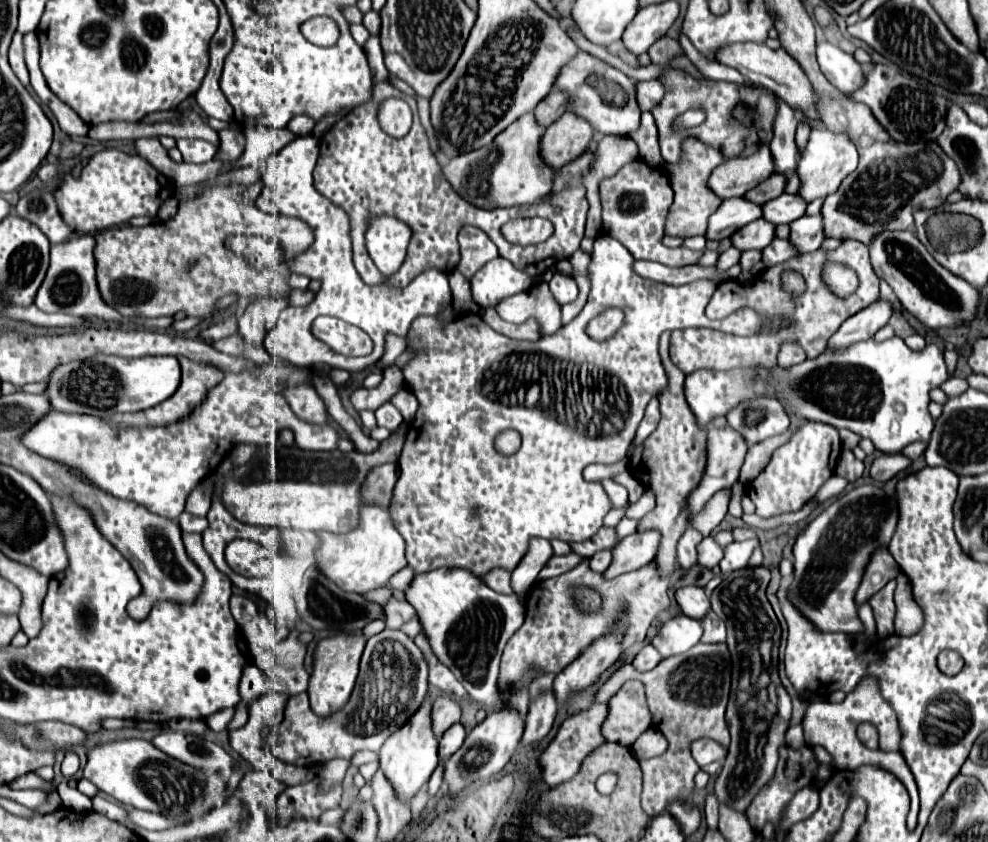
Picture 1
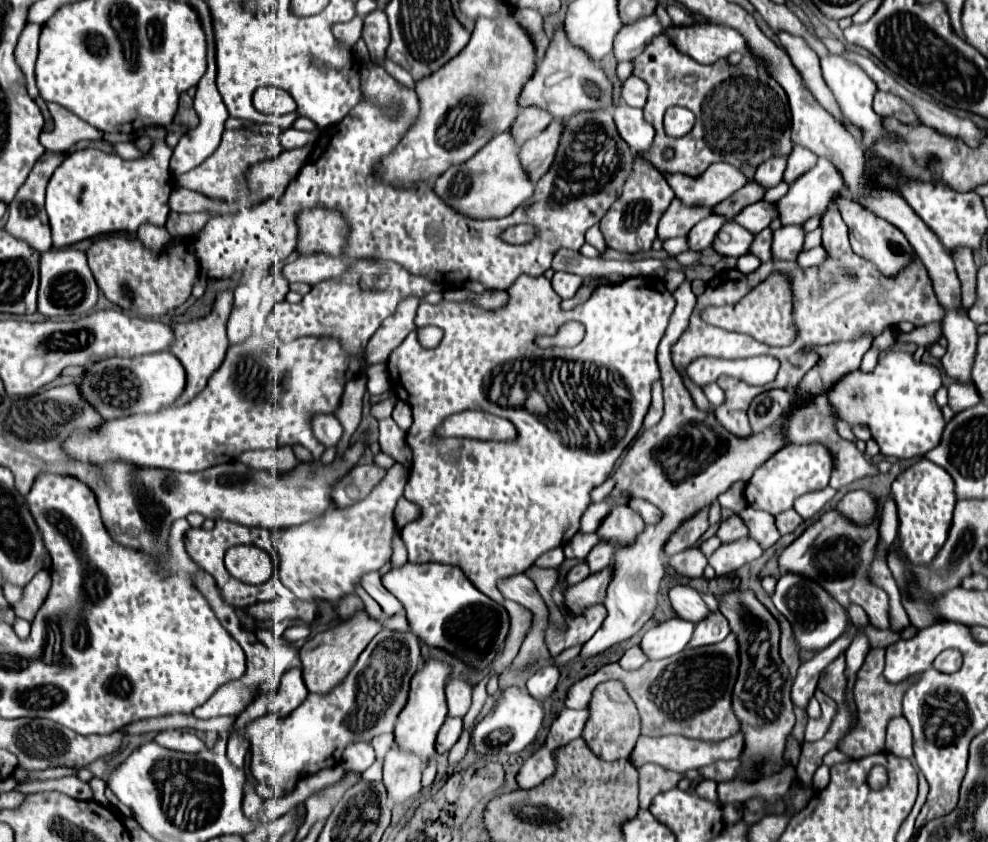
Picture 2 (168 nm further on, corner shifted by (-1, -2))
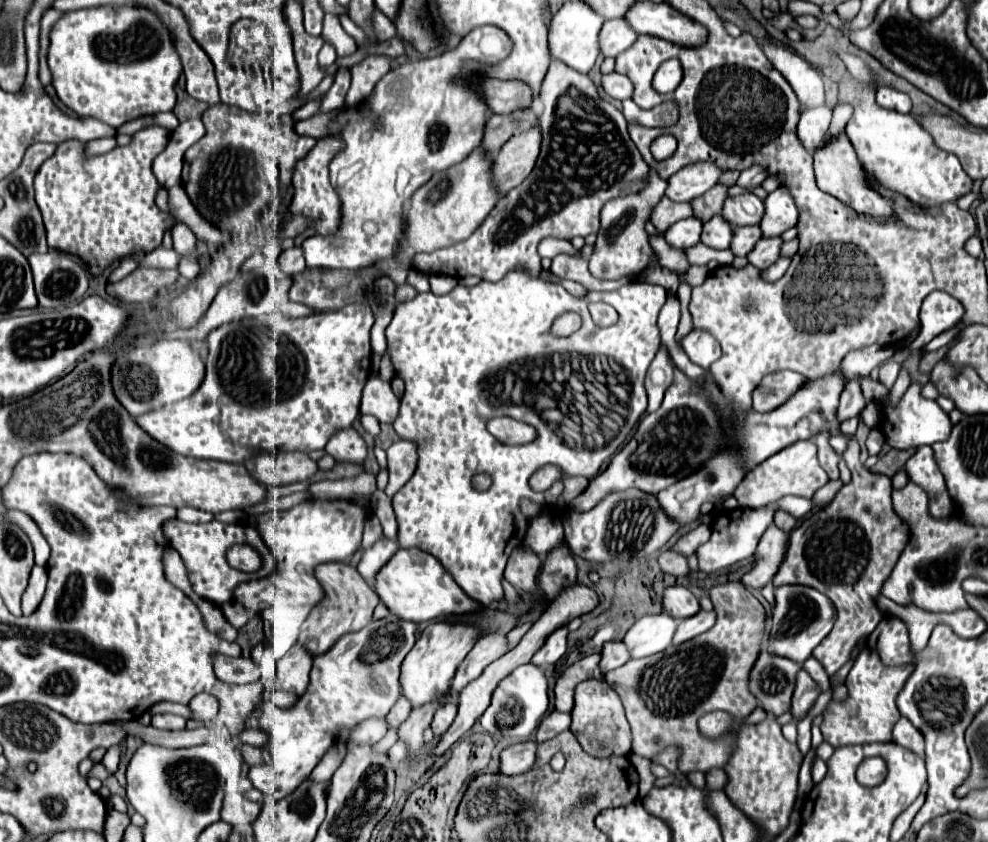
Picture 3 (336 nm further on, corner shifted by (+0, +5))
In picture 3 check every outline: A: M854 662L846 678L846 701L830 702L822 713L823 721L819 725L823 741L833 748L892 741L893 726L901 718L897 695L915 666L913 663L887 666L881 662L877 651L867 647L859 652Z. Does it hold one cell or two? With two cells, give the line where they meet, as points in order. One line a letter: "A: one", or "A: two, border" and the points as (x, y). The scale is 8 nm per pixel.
A: one

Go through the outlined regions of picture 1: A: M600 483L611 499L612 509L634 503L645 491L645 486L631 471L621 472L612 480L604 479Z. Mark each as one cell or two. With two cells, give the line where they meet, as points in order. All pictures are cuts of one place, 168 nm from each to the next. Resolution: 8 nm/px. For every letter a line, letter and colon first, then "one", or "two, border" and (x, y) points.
A: two, border (612, 480), (621, 484), (626, 489), (629, 502)

